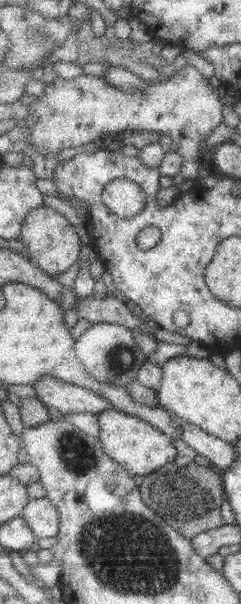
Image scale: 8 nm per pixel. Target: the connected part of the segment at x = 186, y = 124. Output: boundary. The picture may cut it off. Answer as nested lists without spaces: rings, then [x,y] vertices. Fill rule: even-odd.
[[[187,65],[176,69],[175,75],[169,77],[166,82],[153,84],[147,81],[145,89],[141,89],[139,93],[129,93],[117,89],[101,76],[85,74],[75,80],[66,80],[59,76],[54,82],[48,84],[45,94],[39,97],[36,103],[30,105],[32,115],[25,120],[32,128],[32,140],[29,142],[48,148],[54,153],[63,152],[69,155],[98,138],[119,135],[119,132],[123,131],[154,130],[161,135],[167,134],[171,137],[172,142],[176,143],[179,148],[176,154],[184,157],[185,164],[191,160],[197,161],[201,140],[223,122],[223,116],[221,116],[223,106],[217,94],[219,88],[213,88],[209,79],[205,78],[196,68]]]

